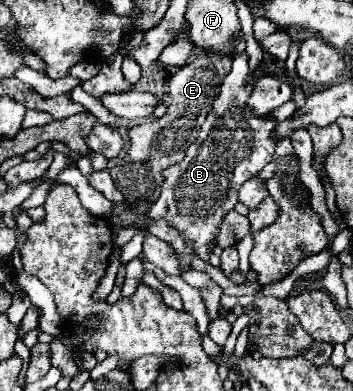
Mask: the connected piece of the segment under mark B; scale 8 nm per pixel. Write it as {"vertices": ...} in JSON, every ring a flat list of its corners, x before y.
{"vertices":[[247,54,233,56,233,70,223,80,221,92,213,102,213,108,209,110,197,140,187,148,185,158,179,164,169,166,163,172,161,194,147,210,147,216,151,220,167,220,169,226,173,226,185,238,187,246,193,248,191,256,175,254,181,274,191,270,193,256,199,256,201,260,209,262,209,250,217,242,219,224,225,218,225,214,235,208,239,200,239,186,253,178,273,158,277,146,273,138,273,128,277,122,269,116,257,120,253,112,245,108,245,100,249,98,253,86,243,84,247,80,257,80,261,76,263,70,251,74,247,66]]}

